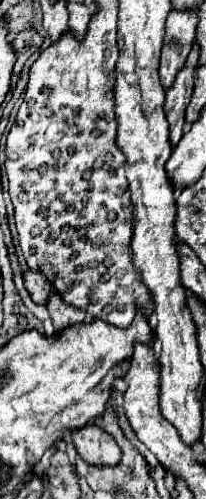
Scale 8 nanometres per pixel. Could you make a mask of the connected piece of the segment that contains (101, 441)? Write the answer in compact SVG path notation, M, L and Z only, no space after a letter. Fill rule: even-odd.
M85 425L73 431L73 443L79 455L91 465L117 465L121 461L121 449L115 439L101 431L97 425Z

